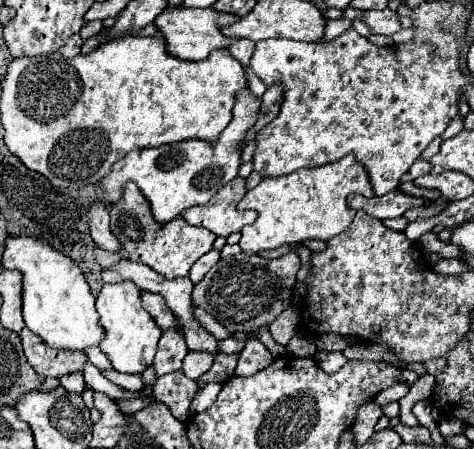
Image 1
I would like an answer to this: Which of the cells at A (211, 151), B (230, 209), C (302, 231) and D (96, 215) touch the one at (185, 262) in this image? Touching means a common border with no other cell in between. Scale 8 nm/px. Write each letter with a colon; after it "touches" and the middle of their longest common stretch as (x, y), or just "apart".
A: touches (147, 200)
B: touches (199, 226)
C: apart
D: touches (111, 229)

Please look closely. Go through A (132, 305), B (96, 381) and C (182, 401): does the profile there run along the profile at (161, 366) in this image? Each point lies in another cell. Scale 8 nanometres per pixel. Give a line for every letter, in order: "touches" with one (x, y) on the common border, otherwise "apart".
A: touches (156, 347)
B: apart
C: touches (170, 372)

